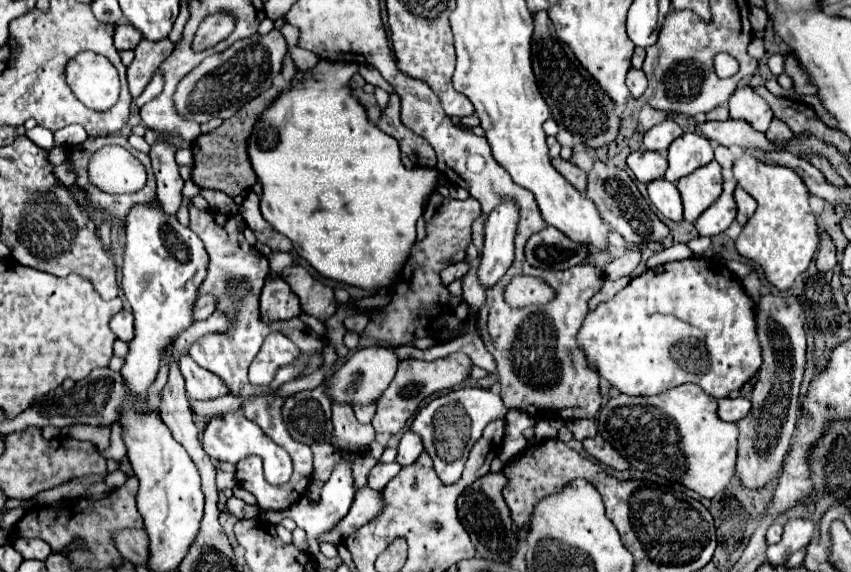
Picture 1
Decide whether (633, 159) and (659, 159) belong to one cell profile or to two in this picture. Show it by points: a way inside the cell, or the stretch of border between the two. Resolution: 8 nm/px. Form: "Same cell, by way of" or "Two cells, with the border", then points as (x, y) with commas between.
Same cell, by way of (647, 164)

